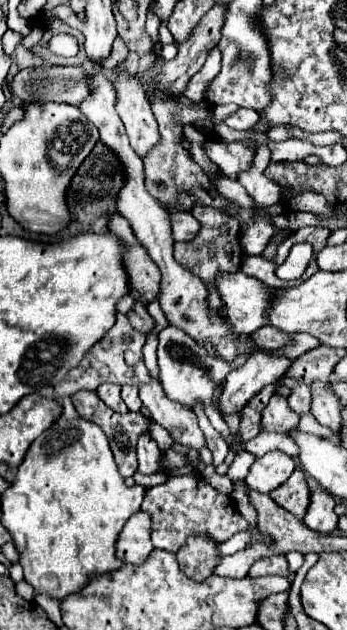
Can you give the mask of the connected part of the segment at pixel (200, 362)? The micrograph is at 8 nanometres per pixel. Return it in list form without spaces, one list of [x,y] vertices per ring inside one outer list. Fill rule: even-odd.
[[[168,325],[166,329],[160,331],[158,339],[160,339],[160,343],[158,343],[160,383],[162,383],[162,387],[164,387],[164,391],[166,391],[166,395],[168,395],[170,399],[174,399],[174,401],[178,401],[178,403],[190,407],[190,409],[192,409],[192,405],[194,405],[196,401],[202,401],[202,403],[206,405],[206,415],[208,415],[212,427],[222,433],[222,437],[226,439],[226,443],[230,443],[230,433],[226,431],[228,427],[226,427],[226,423],[222,421],[220,413],[212,407],[212,401],[210,401],[210,397],[212,397],[216,385],[226,379],[228,367],[220,367],[220,363],[214,367],[212,363],[214,363],[216,359],[212,359],[200,343],[194,343],[194,339],[190,339],[190,335],[186,335],[184,331],[178,331],[178,327],[170,327],[170,325]]]

